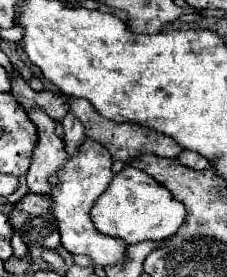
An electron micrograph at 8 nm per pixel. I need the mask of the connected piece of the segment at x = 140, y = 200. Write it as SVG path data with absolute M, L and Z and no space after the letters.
M122 167L110 181L108 189L94 201L90 217L98 233L118 237L124 243L134 245L140 241L162 241L174 235L184 223L186 209L180 201L174 201L170 191L158 187L150 175L134 167Z

